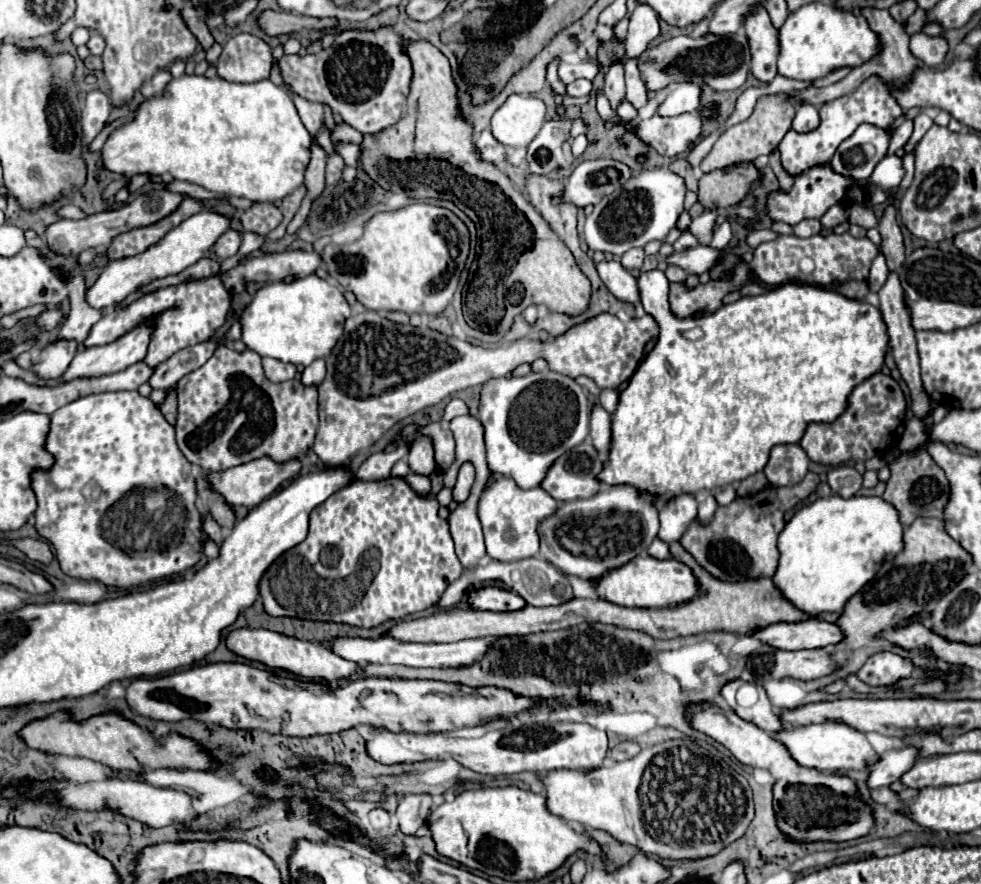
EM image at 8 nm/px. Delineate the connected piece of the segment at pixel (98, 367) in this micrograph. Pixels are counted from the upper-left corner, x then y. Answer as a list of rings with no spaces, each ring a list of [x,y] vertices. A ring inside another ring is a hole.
[[[138,324],[136,328],[132,328],[132,332],[126,332],[124,336],[120,336],[120,340],[114,340],[112,344],[104,344],[104,346],[94,346],[94,348],[84,348],[82,352],[76,354],[76,358],[72,360],[68,372],[60,378],[60,380],[48,380],[48,382],[42,382],[38,380],[32,372],[26,374],[26,382],[30,384],[60,384],[60,382],[68,382],[68,380],[74,380],[74,378],[80,378],[80,376],[104,376],[104,374],[114,374],[114,372],[120,372],[136,362],[142,362],[146,352],[148,352],[148,340],[152,338],[152,326],[150,324]]]

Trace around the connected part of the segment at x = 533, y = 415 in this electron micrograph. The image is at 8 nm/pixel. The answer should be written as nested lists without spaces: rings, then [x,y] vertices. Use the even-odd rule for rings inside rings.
[[[552,370],[484,382],[478,420],[484,426],[488,468],[512,478],[520,488],[538,486],[560,454],[586,440],[588,416],[590,406],[586,392],[582,392],[574,378]]]

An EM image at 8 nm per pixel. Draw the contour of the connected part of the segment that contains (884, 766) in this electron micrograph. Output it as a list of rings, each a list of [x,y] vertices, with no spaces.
[[[904,748],[904,750],[888,750],[880,754],[880,760],[876,764],[868,764],[868,788],[880,788],[890,786],[896,782],[906,770],[912,768],[914,760],[918,758],[918,750]]]

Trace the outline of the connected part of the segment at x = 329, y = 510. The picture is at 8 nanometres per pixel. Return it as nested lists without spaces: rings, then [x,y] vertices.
[[[386,478],[386,480],[352,480],[348,486],[344,486],[340,492],[332,494],[322,506],[318,506],[312,516],[310,516],[310,532],[308,538],[304,542],[300,542],[298,546],[290,548],[288,552],[284,552],[264,574],[262,582],[260,582],[260,598],[264,602],[264,608],[270,616],[290,616],[290,618],[306,618],[306,620],[322,620],[322,622],[342,622],[342,624],[350,624],[350,626],[358,626],[358,628],[374,628],[380,626],[382,622],[388,620],[404,620],[410,614],[428,610],[430,606],[434,606],[438,602],[438,598],[442,596],[442,592],[448,588],[448,584],[452,584],[454,580],[460,578],[462,574],[462,566],[454,554],[454,542],[452,536],[448,532],[448,522],[444,518],[438,516],[438,500],[436,496],[420,496],[416,494],[408,482],[404,478]]]

